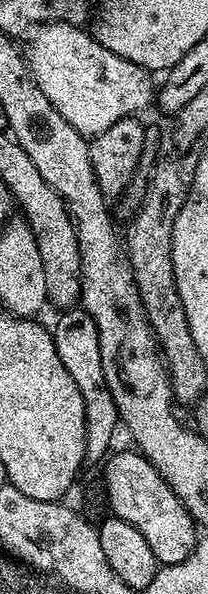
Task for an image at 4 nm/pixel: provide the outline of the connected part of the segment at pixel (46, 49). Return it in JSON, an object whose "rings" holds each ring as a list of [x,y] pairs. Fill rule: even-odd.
{"rings":[[[44,23],[33,28],[34,36],[30,44],[24,47],[24,58],[28,74],[34,84],[52,101],[54,108],[72,125],[87,137],[104,133],[108,125],[114,125],[121,119],[137,116],[146,106],[153,104],[156,99],[156,83],[153,83],[151,72],[104,49],[97,39],[93,38],[89,30],[81,31],[81,26],[72,23]]]}

